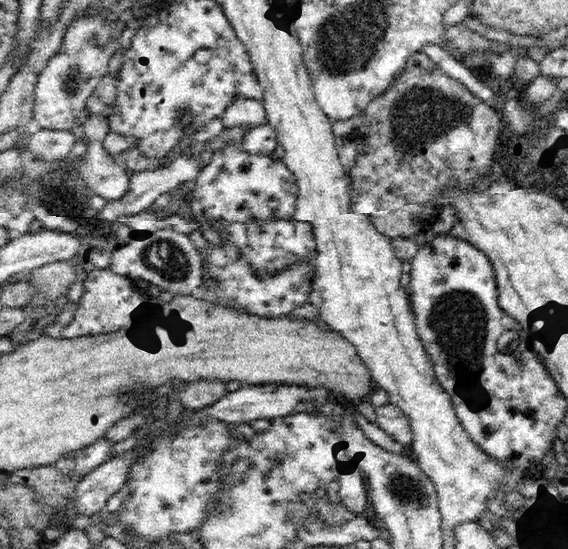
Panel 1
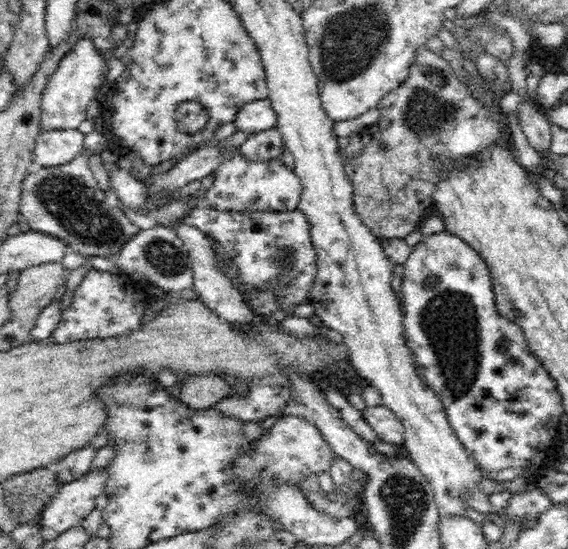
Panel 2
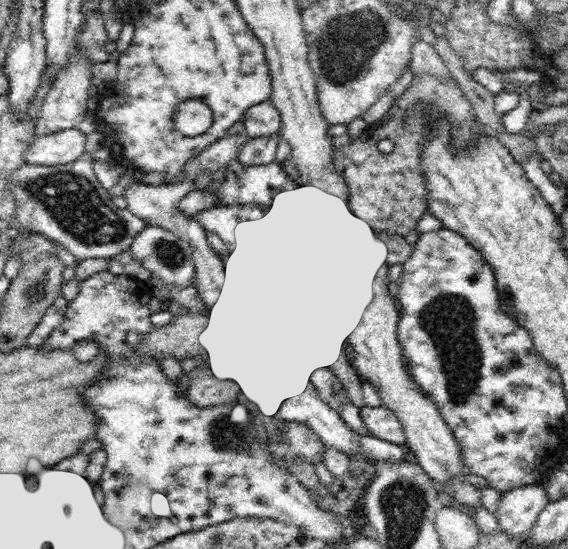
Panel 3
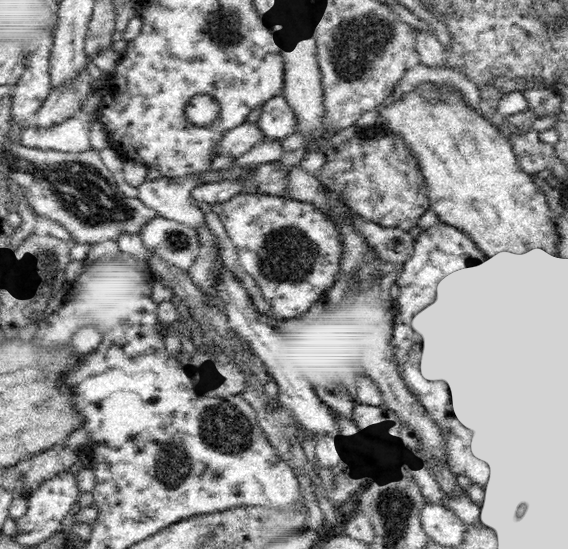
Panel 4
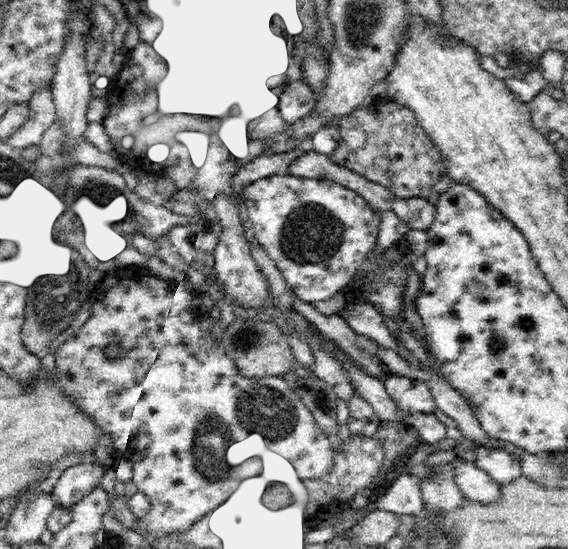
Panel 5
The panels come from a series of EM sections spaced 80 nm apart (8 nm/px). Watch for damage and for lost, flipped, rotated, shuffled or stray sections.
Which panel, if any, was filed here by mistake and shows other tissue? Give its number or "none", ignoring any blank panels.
none

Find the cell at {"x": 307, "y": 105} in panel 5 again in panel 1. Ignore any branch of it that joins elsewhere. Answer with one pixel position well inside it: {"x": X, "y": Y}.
{"x": 244, "y": 112}

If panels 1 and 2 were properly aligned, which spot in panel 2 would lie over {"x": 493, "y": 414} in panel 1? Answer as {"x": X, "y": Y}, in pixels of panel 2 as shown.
{"x": 486, "y": 414}

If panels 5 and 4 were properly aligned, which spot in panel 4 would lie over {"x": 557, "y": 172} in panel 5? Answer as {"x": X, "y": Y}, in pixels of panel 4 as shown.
{"x": 539, "y": 213}

